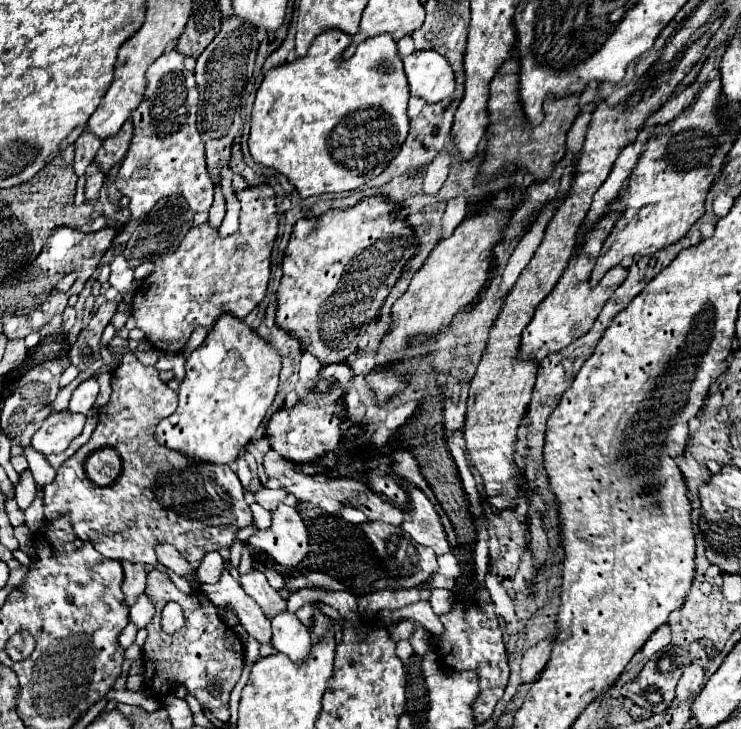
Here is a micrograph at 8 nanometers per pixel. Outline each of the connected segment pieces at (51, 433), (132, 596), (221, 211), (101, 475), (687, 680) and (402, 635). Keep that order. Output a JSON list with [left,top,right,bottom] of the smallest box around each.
[[32,412,86,454],[122,562,146,606],[207,182,226,228],[86,448,122,486],[676,664,704,700],[390,620,416,642]]

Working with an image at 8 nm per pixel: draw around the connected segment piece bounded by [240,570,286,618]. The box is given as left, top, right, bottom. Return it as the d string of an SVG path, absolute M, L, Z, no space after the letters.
M250 570L248 574L242 574L240 584L244 592L258 602L268 618L274 618L276 614L286 610L286 600L280 598L280 594L266 582L266 576L262 572Z

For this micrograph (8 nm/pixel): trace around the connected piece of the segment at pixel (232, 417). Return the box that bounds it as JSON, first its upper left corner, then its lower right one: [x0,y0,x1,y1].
[156,312,280,464]

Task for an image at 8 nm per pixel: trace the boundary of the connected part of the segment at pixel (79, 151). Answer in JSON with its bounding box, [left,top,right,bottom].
[74,132,102,176]

